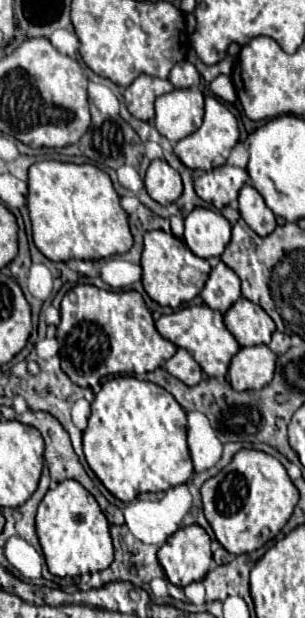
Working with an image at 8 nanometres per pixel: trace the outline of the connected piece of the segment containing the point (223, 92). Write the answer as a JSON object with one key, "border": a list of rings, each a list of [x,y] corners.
{"border":[[[218,75],[218,77],[210,83],[210,89],[214,91],[216,97],[220,97],[220,99],[226,101],[226,103],[234,103],[234,101],[236,101],[236,91],[234,91],[232,79],[230,79],[228,75]]]}

